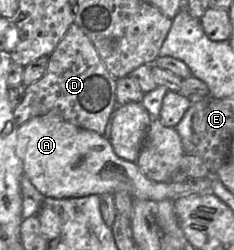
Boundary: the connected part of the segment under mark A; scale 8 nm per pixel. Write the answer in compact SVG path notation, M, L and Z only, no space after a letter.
M53 113L34 117L18 127L16 154L22 161L24 175L44 197L79 198L125 191L133 199L175 201L194 194L212 193L211 177L186 182L148 179L136 162L116 155L107 137L80 128Z

